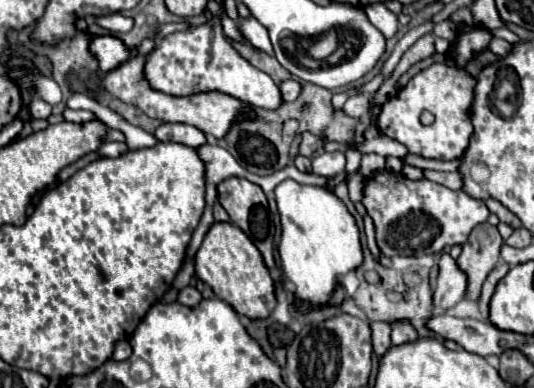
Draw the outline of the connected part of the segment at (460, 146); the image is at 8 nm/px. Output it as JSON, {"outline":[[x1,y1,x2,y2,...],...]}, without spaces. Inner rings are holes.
{"outline":[[474,29,464,33,454,49,454,57,458,59,456,67,448,67,444,63,434,63,428,69,414,75,404,89,400,89,390,101,386,101,378,115,378,129,390,139,400,141,410,153,426,157,426,159,442,159,452,161,458,159,468,147,472,135,472,123,468,121,468,105,472,103,472,75,464,71,464,63,478,51,486,49,492,35,486,29],[420,113,434,113,436,121,430,127,420,123]]}

